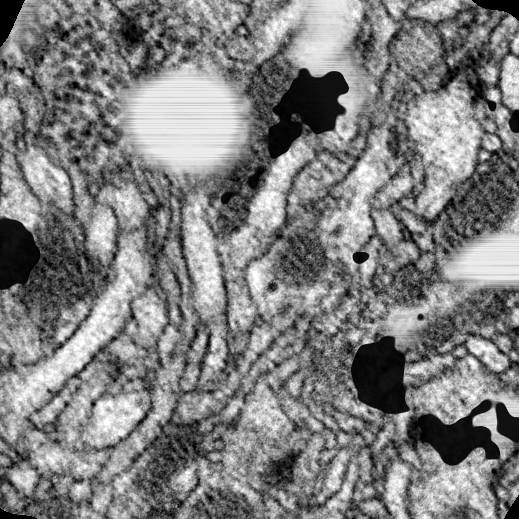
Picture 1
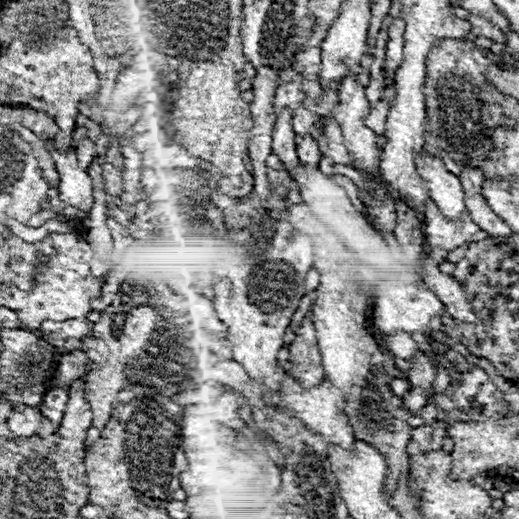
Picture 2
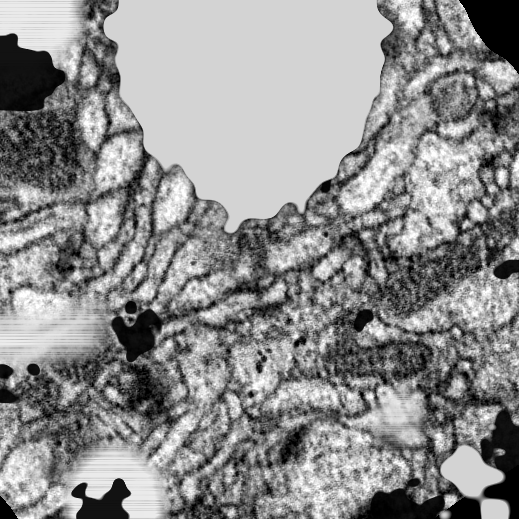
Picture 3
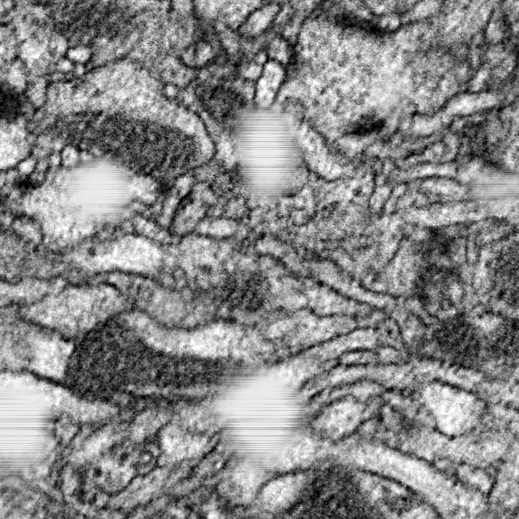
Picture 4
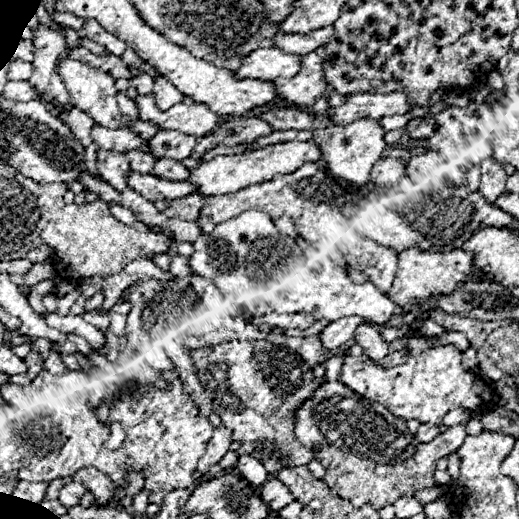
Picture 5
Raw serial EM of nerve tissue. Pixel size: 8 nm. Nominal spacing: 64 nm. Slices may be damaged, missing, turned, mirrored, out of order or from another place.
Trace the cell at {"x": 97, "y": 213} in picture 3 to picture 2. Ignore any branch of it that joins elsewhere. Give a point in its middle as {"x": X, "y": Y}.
{"x": 350, "y": 113}

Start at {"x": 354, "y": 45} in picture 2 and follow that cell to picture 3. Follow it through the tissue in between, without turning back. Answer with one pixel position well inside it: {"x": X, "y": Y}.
{"x": 35, "y": 308}

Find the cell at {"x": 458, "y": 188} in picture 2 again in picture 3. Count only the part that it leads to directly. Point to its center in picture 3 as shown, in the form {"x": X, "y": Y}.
{"x": 92, "y": 120}

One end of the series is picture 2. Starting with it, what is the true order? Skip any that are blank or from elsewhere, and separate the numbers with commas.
2, 5, 1, 4, 3

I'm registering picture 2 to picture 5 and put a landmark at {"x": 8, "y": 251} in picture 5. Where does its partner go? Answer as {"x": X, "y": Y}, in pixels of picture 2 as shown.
{"x": 160, "y": 47}

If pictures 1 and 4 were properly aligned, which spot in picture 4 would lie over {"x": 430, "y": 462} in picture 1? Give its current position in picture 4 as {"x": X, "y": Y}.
{"x": 390, "y": 101}

